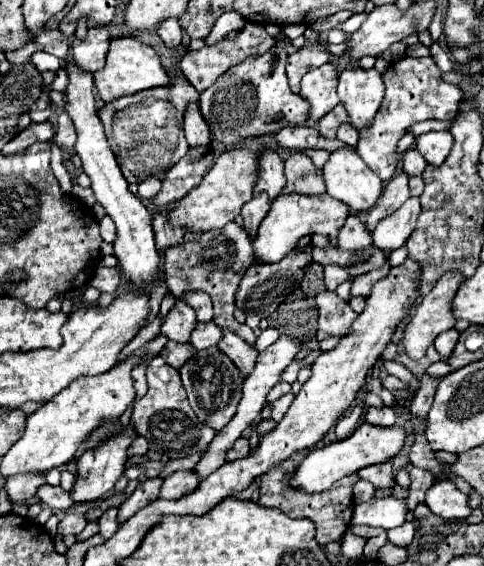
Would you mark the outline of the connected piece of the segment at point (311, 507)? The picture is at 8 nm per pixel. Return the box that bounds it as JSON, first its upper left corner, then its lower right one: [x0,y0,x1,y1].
[259,452,359,546]

